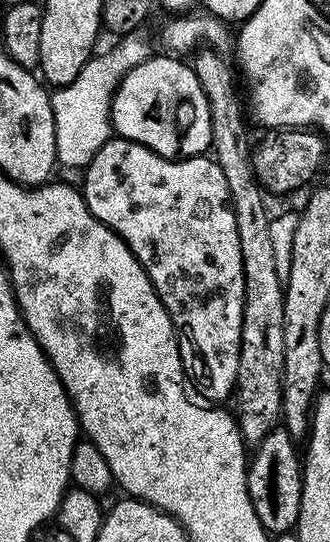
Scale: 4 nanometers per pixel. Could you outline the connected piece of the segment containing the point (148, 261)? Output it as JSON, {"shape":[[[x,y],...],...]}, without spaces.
{"shape":[[[114,136],[89,160],[89,164],[83,170],[85,185],[83,184],[83,196],[85,206],[99,219],[99,223],[106,225],[111,231],[115,231],[127,243],[127,247],[135,255],[135,259],[147,271],[147,275],[153,284],[153,290],[159,295],[163,307],[167,309],[167,315],[173,324],[173,330],[177,336],[177,346],[181,356],[181,369],[185,372],[188,384],[197,388],[196,396],[209,403],[221,403],[225,396],[232,394],[237,388],[237,372],[239,371],[239,351],[241,350],[241,324],[243,323],[243,299],[245,298],[245,280],[243,279],[243,255],[239,255],[239,231],[235,231],[235,215],[233,207],[229,203],[229,188],[227,179],[223,179],[223,171],[212,156],[199,157],[160,157],[155,155],[147,147],[143,147],[134,141],[126,141],[124,137]]]}

